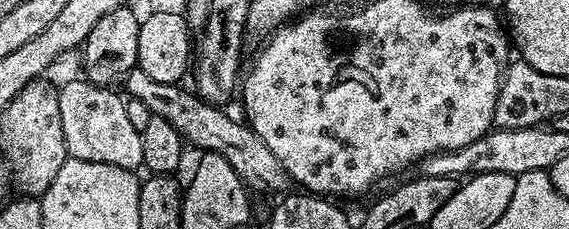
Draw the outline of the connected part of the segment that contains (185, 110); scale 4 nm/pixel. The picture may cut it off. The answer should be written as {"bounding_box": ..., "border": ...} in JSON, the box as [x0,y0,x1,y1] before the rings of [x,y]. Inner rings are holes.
{"bounding_box":[122,66,289,193],"border":[[[139,66],[123,77],[122,84],[123,87],[128,87],[127,95],[131,99],[142,102],[152,111],[153,116],[166,118],[166,122],[170,122],[170,126],[174,126],[180,137],[191,147],[193,144],[194,147],[200,148],[201,153],[222,154],[222,158],[226,158],[226,162],[234,166],[234,170],[249,189],[261,188],[264,192],[283,193],[283,188],[289,187],[288,175],[278,158],[270,154],[270,146],[266,146],[266,142],[262,142],[262,138],[258,138],[258,134],[253,132],[247,123],[239,124],[234,117],[227,116],[223,107],[208,104],[201,100],[195,91],[183,92],[180,84],[154,82],[154,78],[150,78],[150,74],[146,74]]]}

